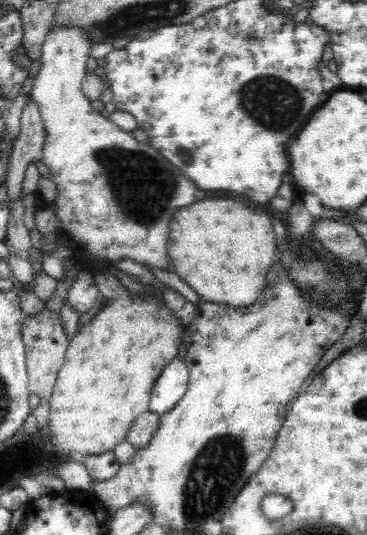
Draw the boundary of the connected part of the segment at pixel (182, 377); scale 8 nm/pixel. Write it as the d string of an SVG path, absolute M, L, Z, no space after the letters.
M178 356L171 358L171 363L163 367L161 375L152 387L148 412L163 415L175 408L188 388L188 381L189 369L184 359Z

